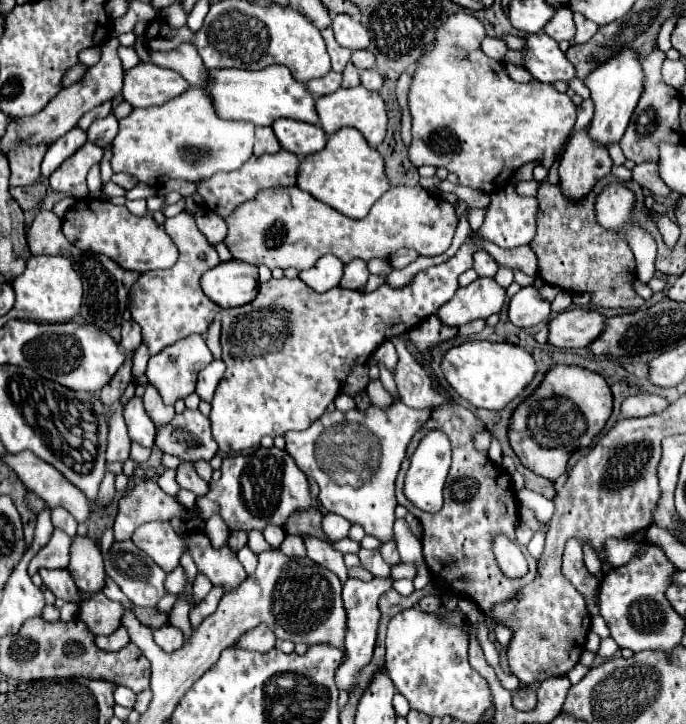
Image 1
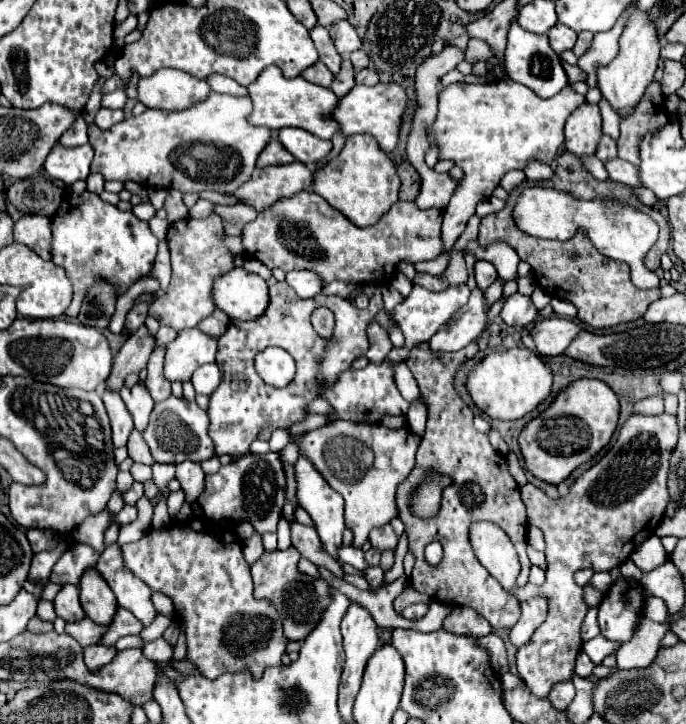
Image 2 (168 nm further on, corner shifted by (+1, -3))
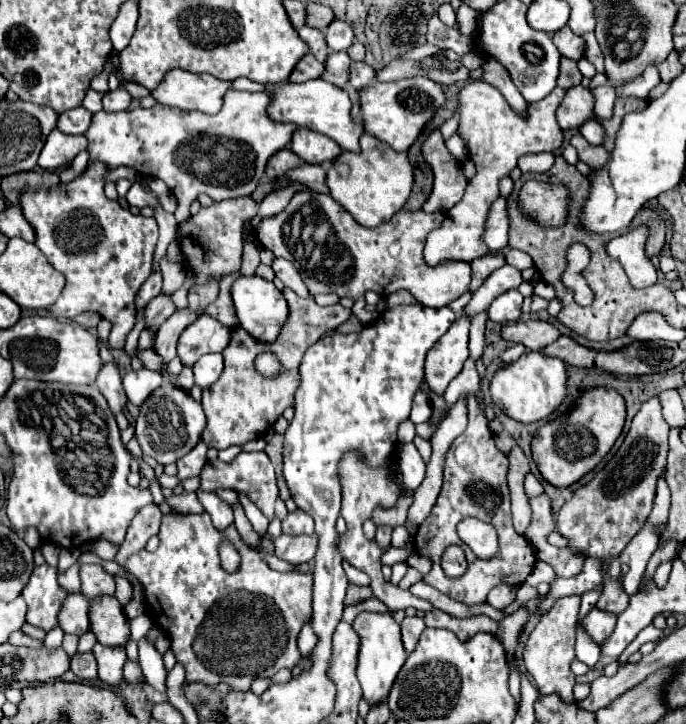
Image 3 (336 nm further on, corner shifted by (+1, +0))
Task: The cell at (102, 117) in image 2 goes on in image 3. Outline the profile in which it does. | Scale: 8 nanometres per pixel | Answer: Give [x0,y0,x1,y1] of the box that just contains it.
[104,87,130,113]

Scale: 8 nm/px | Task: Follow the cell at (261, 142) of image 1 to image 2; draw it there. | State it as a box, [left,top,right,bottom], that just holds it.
[258,138,294,168]

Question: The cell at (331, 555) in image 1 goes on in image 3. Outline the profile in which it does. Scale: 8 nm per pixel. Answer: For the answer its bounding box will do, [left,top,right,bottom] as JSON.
[282,511,314,535]

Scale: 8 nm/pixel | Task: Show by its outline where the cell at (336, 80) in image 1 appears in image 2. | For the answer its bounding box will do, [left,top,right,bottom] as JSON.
[300,62,334,86]

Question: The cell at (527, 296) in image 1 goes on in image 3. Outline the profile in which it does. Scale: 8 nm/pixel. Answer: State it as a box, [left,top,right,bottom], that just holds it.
[488,289,524,323]

